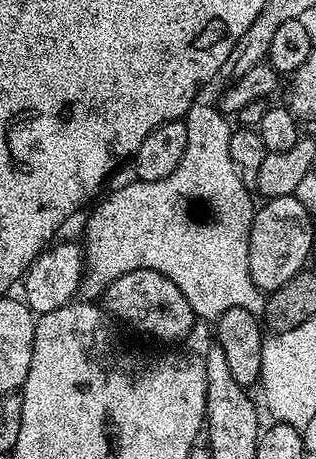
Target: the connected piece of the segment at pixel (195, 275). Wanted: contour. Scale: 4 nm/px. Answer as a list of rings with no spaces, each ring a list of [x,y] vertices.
[[[196,103],[192,105],[185,120],[189,131],[189,143],[185,143],[185,156],[181,158],[181,163],[177,163],[177,171],[173,171],[173,175],[165,175],[165,179],[157,179],[156,181],[131,179],[128,185],[123,185],[120,189],[113,190],[88,215],[87,226],[83,229],[83,237],[81,236],[83,278],[79,281],[79,292],[77,294],[80,302],[98,302],[102,298],[103,292],[109,287],[109,283],[113,283],[113,279],[121,279],[121,275],[129,275],[129,271],[148,269],[165,275],[165,279],[170,279],[181,290],[181,295],[185,295],[185,299],[189,299],[189,307],[193,307],[196,318],[203,320],[204,317],[208,323],[214,322],[221,315],[225,315],[225,311],[229,311],[229,307],[245,307],[245,311],[256,315],[262,314],[265,294],[262,289],[257,287],[257,283],[253,283],[253,277],[249,275],[249,231],[255,218],[257,205],[256,202],[251,202],[252,190],[245,184],[243,176],[239,174],[233,159],[229,156],[229,139],[233,132],[233,125],[227,122],[230,121],[228,114],[221,112],[214,104],[202,105],[202,103]]]

